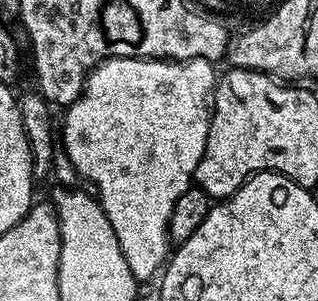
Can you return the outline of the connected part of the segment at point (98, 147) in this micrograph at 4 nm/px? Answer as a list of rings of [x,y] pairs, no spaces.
[[[106,58],[88,73],[84,82],[84,90],[74,100],[71,106],[63,111],[64,138],[62,134],[62,154],[68,157],[68,162],[88,182],[96,185],[95,197],[100,199],[100,206],[106,212],[106,220],[110,220],[110,228],[114,228],[114,236],[118,236],[118,248],[122,248],[122,256],[126,256],[126,264],[130,264],[130,272],[137,283],[144,284],[147,278],[155,279],[163,271],[170,257],[170,239],[168,236],[168,221],[174,212],[174,204],[178,204],[178,196],[193,185],[194,175],[198,168],[198,160],[204,155],[204,140],[208,136],[210,121],[210,103],[216,92],[218,70],[213,63],[205,58],[191,58],[185,62],[173,62],[166,58]]]

